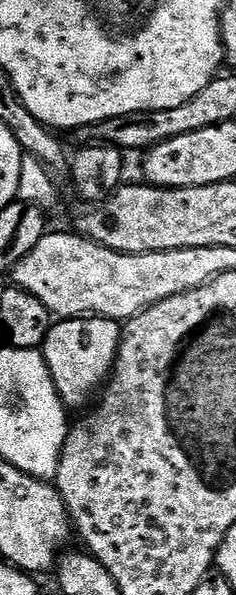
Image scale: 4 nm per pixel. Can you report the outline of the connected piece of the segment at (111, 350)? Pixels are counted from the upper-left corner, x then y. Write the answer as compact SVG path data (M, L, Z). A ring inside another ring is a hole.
M92 315L58 320L50 329L43 346L45 362L59 391L61 402L70 410L87 404L89 396L93 392L96 394L106 384L117 361L121 331L122 326L118 322Z

